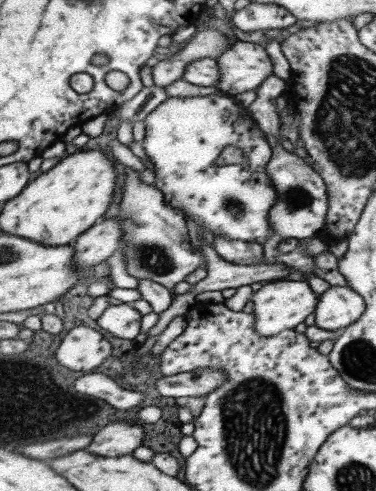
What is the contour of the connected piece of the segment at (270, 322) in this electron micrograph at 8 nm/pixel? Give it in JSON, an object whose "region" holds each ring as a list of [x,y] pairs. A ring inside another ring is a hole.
{"region":[[[289,277],[280,281],[263,282],[262,287],[251,296],[256,336],[268,338],[304,322],[304,318],[313,312],[317,297],[318,295],[310,289],[305,279]]]}

